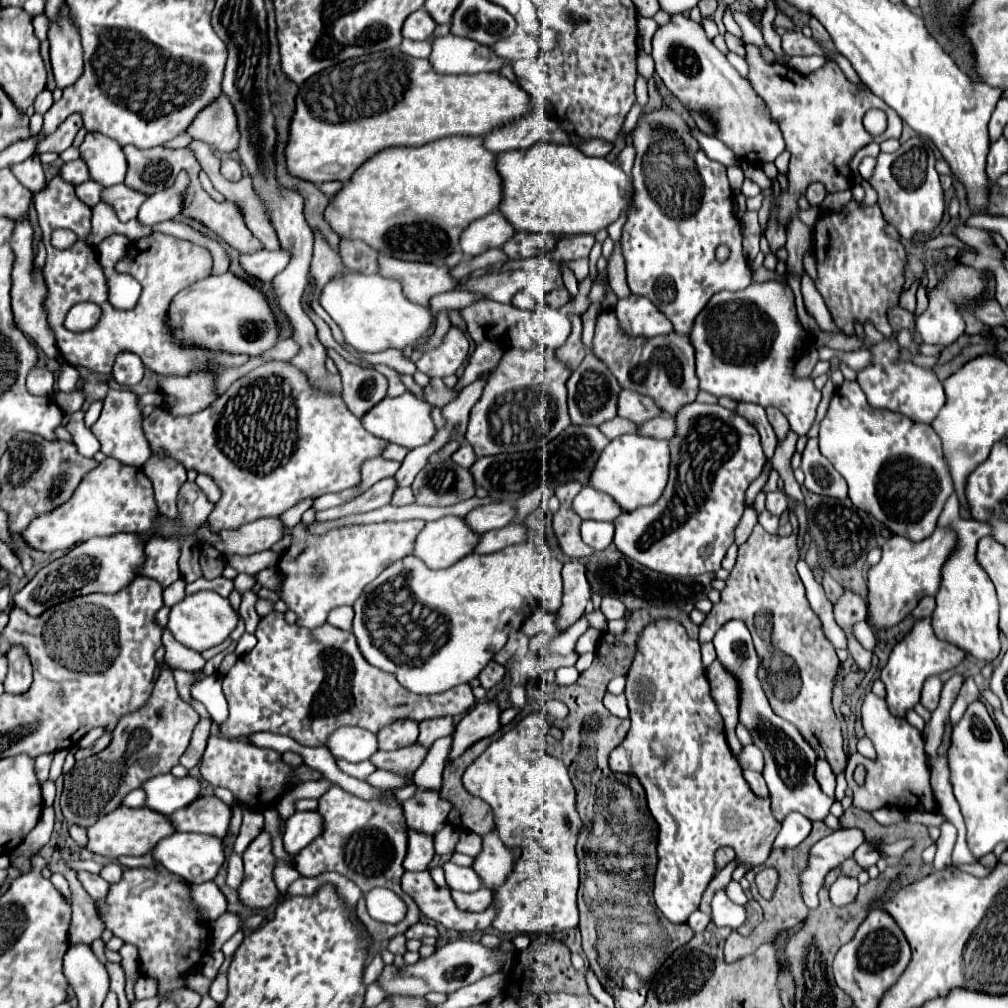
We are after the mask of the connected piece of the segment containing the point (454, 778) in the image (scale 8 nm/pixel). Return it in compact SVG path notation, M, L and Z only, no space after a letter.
M487 736L487 738L481 738L479 742L475 742L473 746L469 746L459 758L455 758L455 760L449 760L447 764L445 764L445 770L443 770L443 786L441 786L441 798L443 800L447 800L447 802L451 802L453 804L453 808L451 808L451 812L449 812L449 824L453 824L453 826L457 826L459 830L467 830L467 832L475 832L475 834L479 834L479 836L485 836L487 832L491 832L493 830L494 824L494 815L493 811L481 798L475 798L463 788L463 782L461 782L461 776L463 776L463 772L487 750L487 746L491 744L495 740L495 736Z

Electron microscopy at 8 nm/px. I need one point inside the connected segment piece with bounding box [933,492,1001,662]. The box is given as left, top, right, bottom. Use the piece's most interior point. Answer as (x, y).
(967, 613)

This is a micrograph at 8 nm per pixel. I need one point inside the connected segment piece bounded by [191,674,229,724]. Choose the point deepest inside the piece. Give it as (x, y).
(209, 691)

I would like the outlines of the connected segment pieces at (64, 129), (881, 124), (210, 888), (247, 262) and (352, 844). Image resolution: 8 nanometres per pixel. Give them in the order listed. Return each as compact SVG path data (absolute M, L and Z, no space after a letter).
M73 114L73 116L69 116L53 134L47 134L47 136L41 136L37 142L37 148L35 148L35 152L37 154L43 154L43 152L63 152L63 150L67 150L69 146L71 146L71 142L73 142L73 138L75 138L75 134L77 134L77 130L83 126L83 122L81 122L81 116L79 114Z
M869 110L865 114L865 118L863 118L863 124L865 124L865 128L867 128L869 134L875 134L875 136L881 134L885 130L885 126L887 126L885 112L881 112L881 110Z
M205 882L205 884L191 884L193 888L193 898L199 904L203 918L211 924L213 920L217 920L217 916L221 916L227 910L227 902L225 896L221 894L221 890L215 886L215 882Z
M259 250L253 254L243 254L241 256L241 266L245 268L245 272L253 278L257 278L259 282L267 282L273 280L279 272L285 270L285 266L291 260L291 252L289 250Z
M331 784L329 790L317 800L319 808L317 812L323 816L323 832L309 844L305 846L297 856L295 856L295 868L301 872L301 876L319 876L321 872L335 870L357 882L361 888L363 896L365 892L383 886L393 890L403 898L407 904L407 916L399 924L383 924L377 922L369 916L367 912L367 900L361 898L357 904L357 914L359 920L367 926L371 936L377 942L391 940L397 934L403 934L409 926L419 922L419 908L413 902L411 896L403 894L401 890L401 876L403 876L403 858L407 854L407 825L402 811L402 803L398 801L391 791L382 791L382 801L365 801L359 796L343 790L337 784Z

